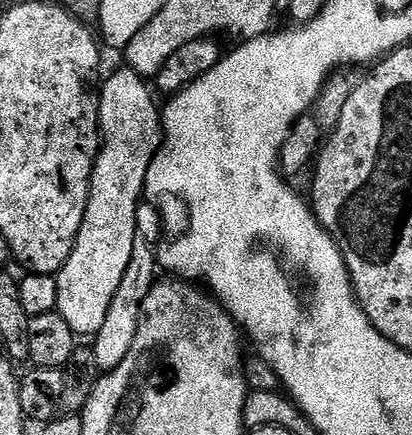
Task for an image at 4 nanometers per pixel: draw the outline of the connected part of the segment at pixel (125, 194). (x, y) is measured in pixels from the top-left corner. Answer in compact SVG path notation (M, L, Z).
M130 67L122 68L117 70L108 81L106 78L101 85L99 93L101 144L91 172L91 197L87 200L87 210L83 216L81 231L77 235L73 251L57 274L59 302L56 310L79 337L83 335L93 337L99 333L109 313L109 303L113 303L113 295L117 295L117 287L121 287L125 267L129 267L129 259L133 259L133 235L137 227L137 211L147 187L147 172L153 159L159 153L160 145L163 144L161 109L158 104L155 106L155 101L151 98L152 90L148 82L138 73L134 73Z

